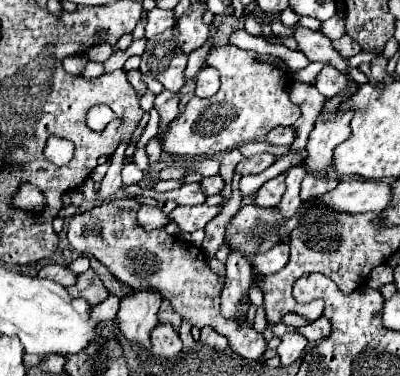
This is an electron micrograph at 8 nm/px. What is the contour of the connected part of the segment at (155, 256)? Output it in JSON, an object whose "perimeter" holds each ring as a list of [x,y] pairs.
{"perimeter":[[[135,198],[111,200],[89,212],[77,214],[69,222],[69,242],[73,250],[81,256],[93,256],[103,266],[111,270],[111,274],[127,284],[129,288],[147,292],[157,290],[163,300],[169,300],[173,310],[189,320],[191,326],[203,328],[211,326],[219,334],[227,336],[229,348],[247,360],[259,360],[265,352],[265,338],[257,334],[249,324],[237,328],[235,320],[225,320],[219,312],[219,294],[223,282],[209,268],[201,248],[185,242],[177,236],[169,236],[163,230],[143,230],[137,220],[137,202]]]}

